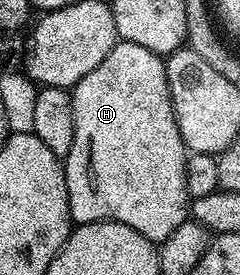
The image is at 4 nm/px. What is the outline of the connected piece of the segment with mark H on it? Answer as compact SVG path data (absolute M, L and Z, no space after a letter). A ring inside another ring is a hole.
M119 41L114 44L108 57L104 57L104 61L100 61L100 65L96 69L92 69L92 73L88 73L80 82L74 84L70 100L74 114L74 136L72 137L72 149L64 156L64 166L71 220L78 225L107 221L123 223L136 229L136 233L148 237L151 243L161 244L162 240L167 239L180 224L187 222L188 219L188 196L186 194L186 156L188 152L185 141L180 137L180 129L174 120L174 106L170 100L163 56L144 49L144 45Z

